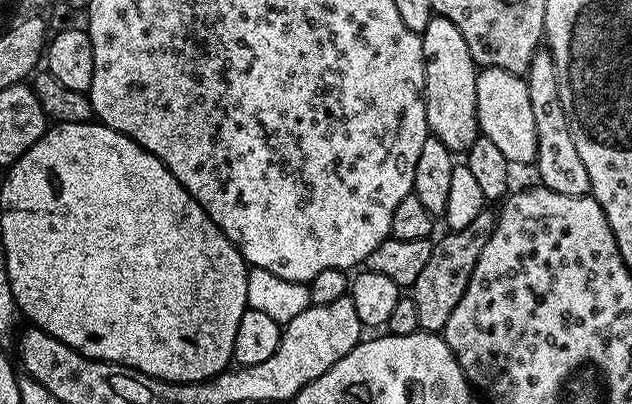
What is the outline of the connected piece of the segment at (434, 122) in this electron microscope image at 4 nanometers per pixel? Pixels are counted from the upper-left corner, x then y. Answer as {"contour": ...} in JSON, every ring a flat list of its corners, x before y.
{"contour":[[433,16,421,37,427,63,423,85,427,129,453,152,465,152,481,137,477,116,477,67,469,56,465,36,461,36,453,20]]}

